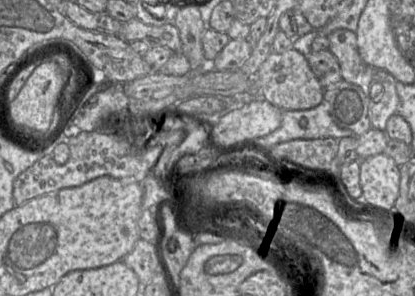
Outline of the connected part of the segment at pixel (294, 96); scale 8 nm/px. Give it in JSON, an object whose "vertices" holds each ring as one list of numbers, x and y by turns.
{"vertices":[[290,48,283,53,271,52,255,75,255,92,281,110,307,110,324,100,324,89,312,72,308,60,299,51]]}

